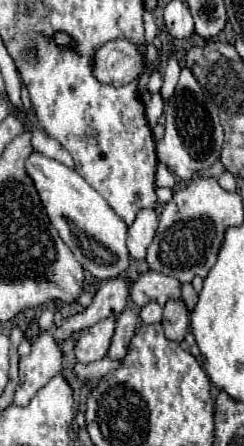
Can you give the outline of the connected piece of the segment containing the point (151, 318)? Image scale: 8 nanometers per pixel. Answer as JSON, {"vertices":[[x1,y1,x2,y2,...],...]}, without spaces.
{"vertices":[[149,302,140,310,140,318,146,324,156,324,162,320,162,306,158,302]]}

